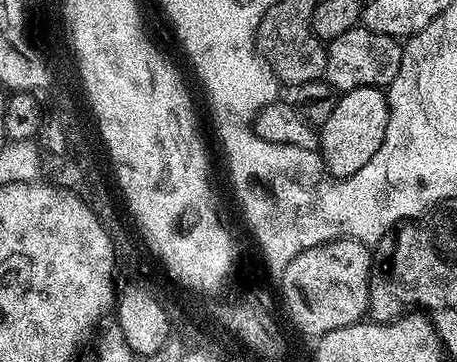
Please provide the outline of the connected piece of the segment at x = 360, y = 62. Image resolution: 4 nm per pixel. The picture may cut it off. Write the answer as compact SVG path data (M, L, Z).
M358 26L339 34L339 38L328 41L325 49L324 83L333 87L334 93L344 94L360 88L388 89L399 72L402 41L396 36L375 34Z

